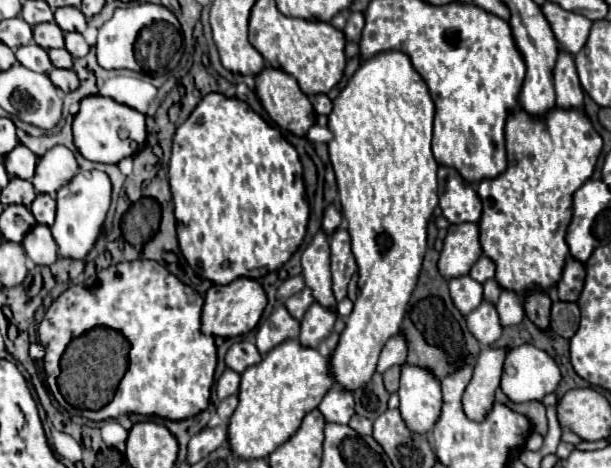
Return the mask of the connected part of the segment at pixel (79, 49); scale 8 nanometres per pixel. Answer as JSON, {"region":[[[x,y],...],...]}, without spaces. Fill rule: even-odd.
{"region":[[[70,32],[64,36],[66,38],[66,50],[74,56],[74,58],[80,58],[80,56],[86,56],[90,46],[86,44],[86,40],[82,38],[80,32]]]}

